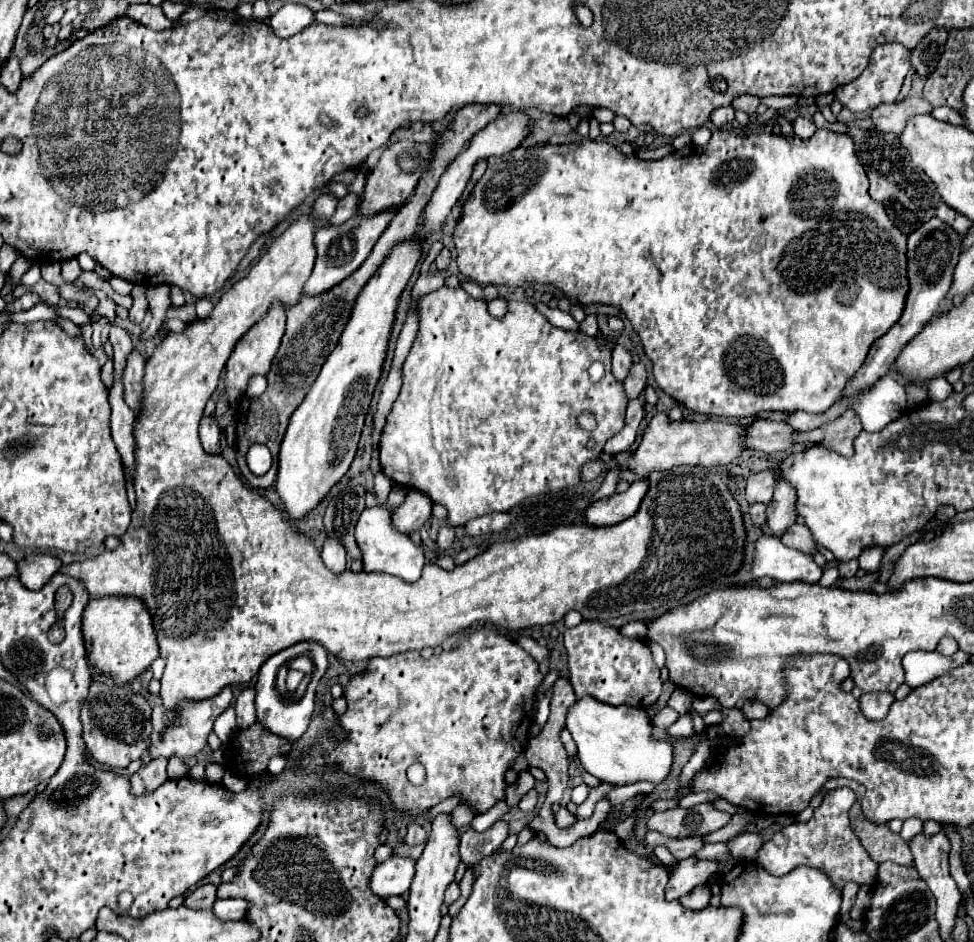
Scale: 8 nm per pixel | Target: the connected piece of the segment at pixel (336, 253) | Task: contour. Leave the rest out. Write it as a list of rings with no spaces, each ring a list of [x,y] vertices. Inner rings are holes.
[[[393,210],[381,212],[381,214],[377,214],[369,220],[353,216],[341,226],[331,226],[331,228],[317,230],[317,234],[315,234],[317,260],[315,260],[315,266],[313,266],[313,272],[311,272],[309,280],[303,286],[303,296],[319,296],[319,294],[331,290],[333,286],[337,286],[339,282],[343,282],[345,278],[349,278],[367,260],[367,256],[371,254],[379,236],[385,232],[393,214],[395,214]]]

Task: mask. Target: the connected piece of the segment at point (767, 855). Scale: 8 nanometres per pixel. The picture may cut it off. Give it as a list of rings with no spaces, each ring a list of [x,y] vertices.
[[[837,788],[827,792],[823,804],[815,810],[809,822],[789,824],[787,828],[777,832],[769,842],[763,844],[763,848],[757,854],[757,864],[767,868],[767,872],[775,876],[787,874],[793,868],[805,864],[823,870],[839,886],[845,886],[847,882],[875,884],[877,864],[869,858],[869,854],[861,846],[861,840],[855,836],[849,824],[847,812],[853,802],[855,802],[855,794],[849,788]]]

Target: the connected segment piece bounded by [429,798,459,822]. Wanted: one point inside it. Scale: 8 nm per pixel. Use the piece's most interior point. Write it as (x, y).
(446, 806)

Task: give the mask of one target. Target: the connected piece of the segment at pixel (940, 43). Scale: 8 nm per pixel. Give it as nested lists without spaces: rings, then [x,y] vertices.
[[[935,28],[911,50],[913,70],[921,78],[929,78],[933,74],[933,70],[939,64],[939,58],[943,54],[943,50],[945,50],[945,42],[947,42],[947,30],[945,28]]]

